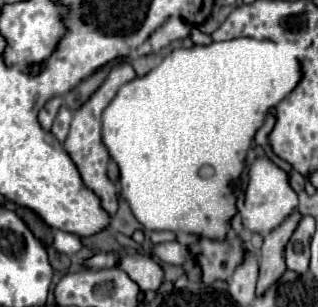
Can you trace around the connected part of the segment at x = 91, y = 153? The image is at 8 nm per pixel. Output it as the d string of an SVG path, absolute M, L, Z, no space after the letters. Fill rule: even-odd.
M121 62L117 66L111 68L107 80L89 96L89 100L77 108L73 112L73 120L71 120L71 130L69 130L69 136L67 140L63 142L63 148L65 152L71 156L71 160L75 162L81 178L83 178L83 184L85 188L93 190L99 200L101 200L101 208L113 216L117 212L117 192L115 192L115 186L113 182L107 178L107 162L109 162L109 154L105 152L105 146L101 144L101 112L105 108L105 104L109 104L109 100L113 100L113 96L117 94L117 88L121 88L121 84L129 82L135 78L135 70L129 62Z

